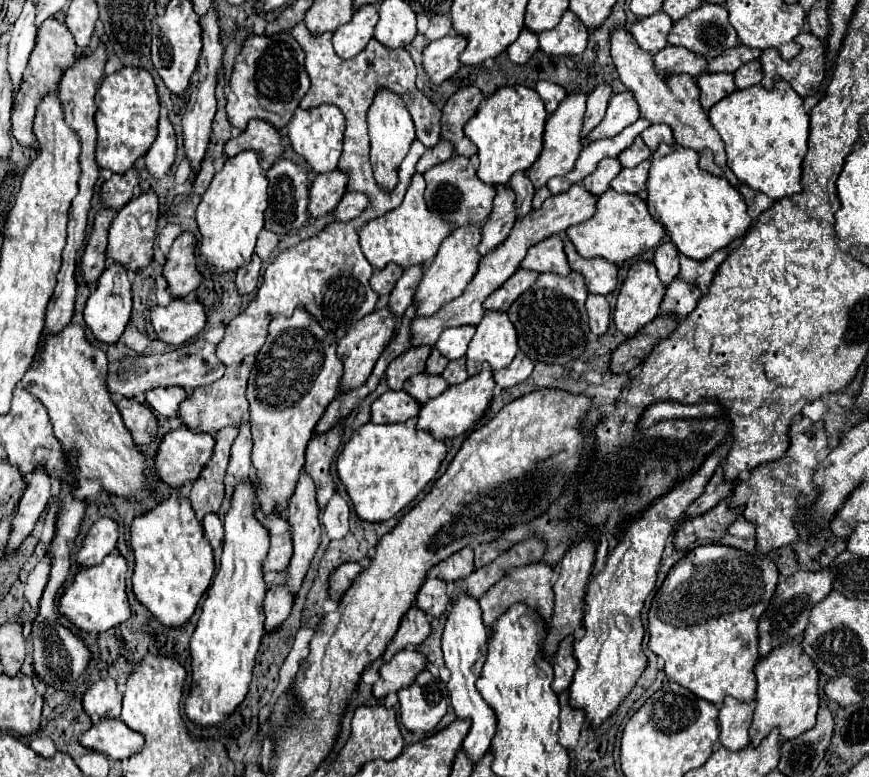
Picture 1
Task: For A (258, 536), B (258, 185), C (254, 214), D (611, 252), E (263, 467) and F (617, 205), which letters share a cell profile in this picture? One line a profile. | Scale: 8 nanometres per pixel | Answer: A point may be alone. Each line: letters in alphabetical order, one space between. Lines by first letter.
A
B C
D F
E

